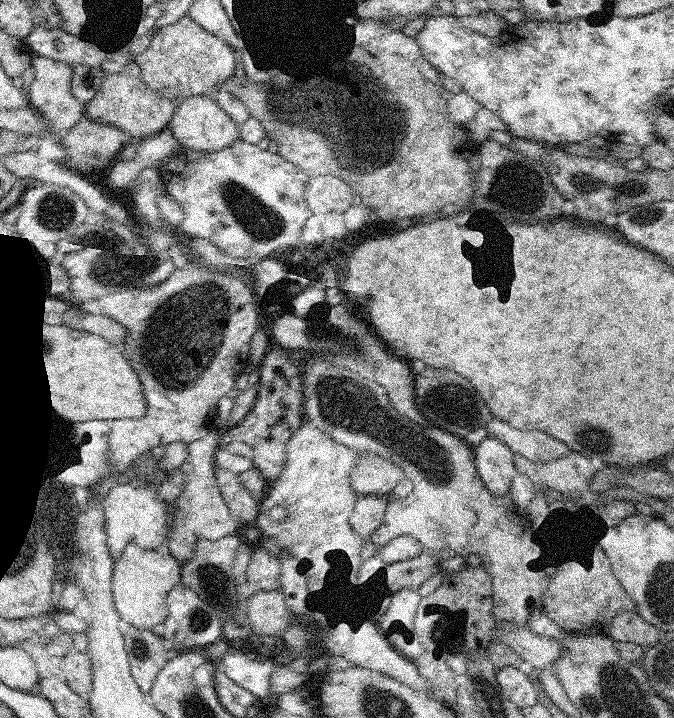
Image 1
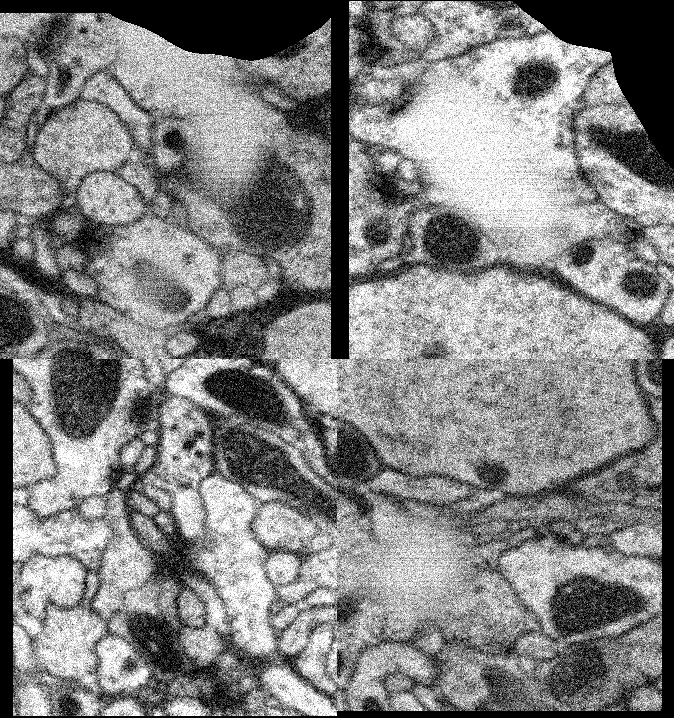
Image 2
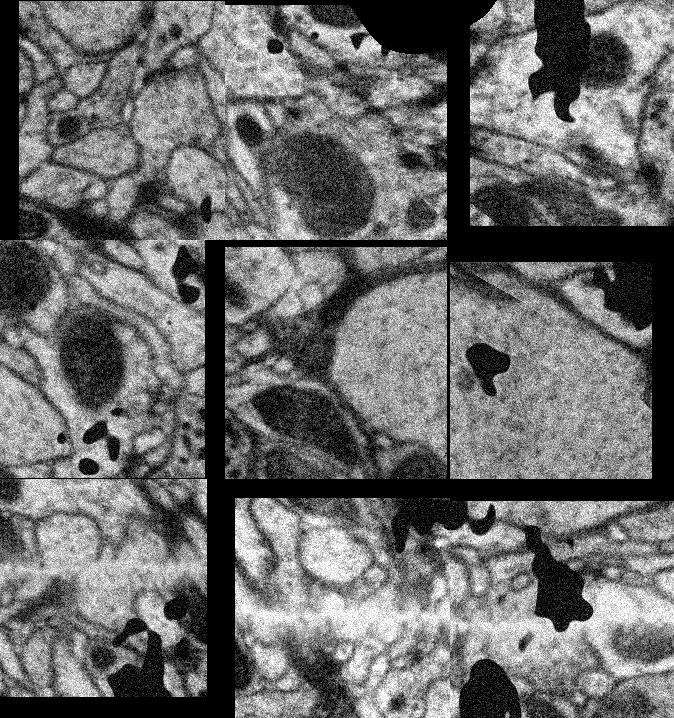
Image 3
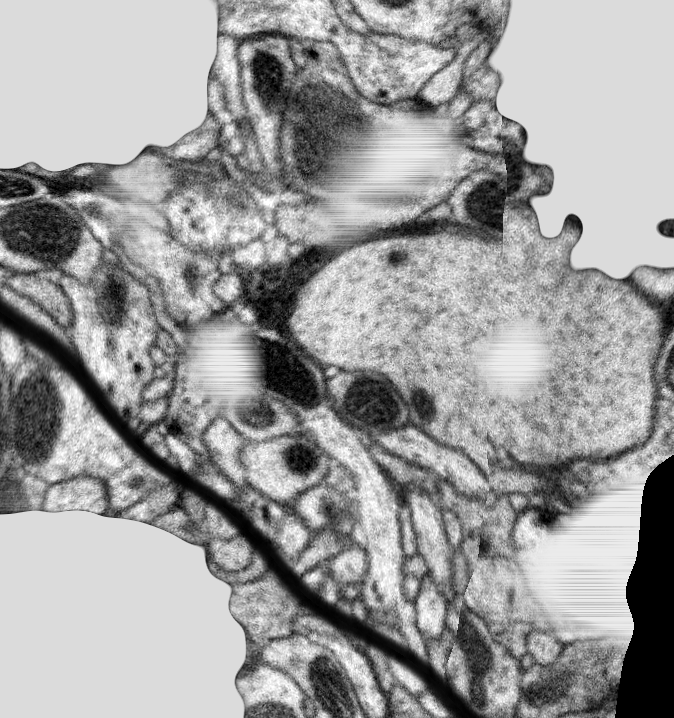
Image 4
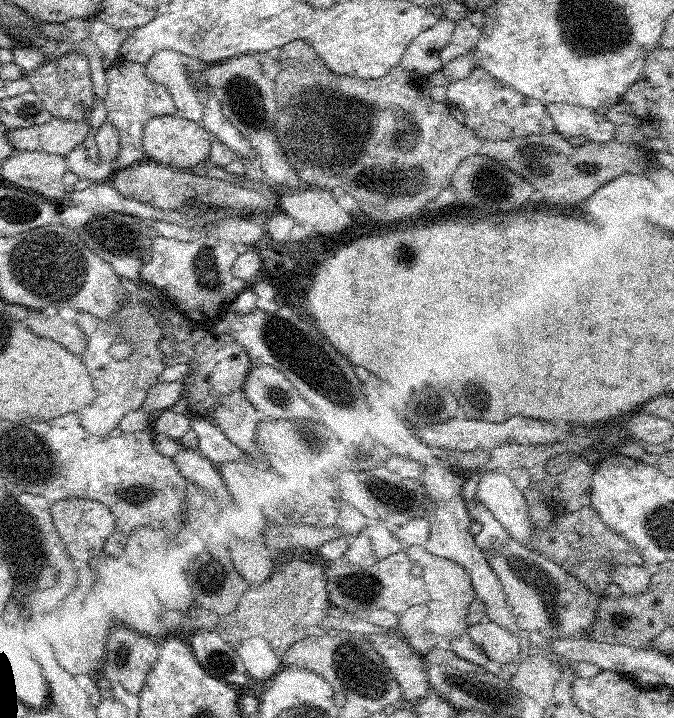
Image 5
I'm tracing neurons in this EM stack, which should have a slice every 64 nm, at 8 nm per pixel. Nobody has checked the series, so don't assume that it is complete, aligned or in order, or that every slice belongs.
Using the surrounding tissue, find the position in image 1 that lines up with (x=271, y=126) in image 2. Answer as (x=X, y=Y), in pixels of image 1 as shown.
(x=370, y=42)

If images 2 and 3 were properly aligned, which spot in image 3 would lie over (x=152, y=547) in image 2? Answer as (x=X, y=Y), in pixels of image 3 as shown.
(x=167, y=516)

